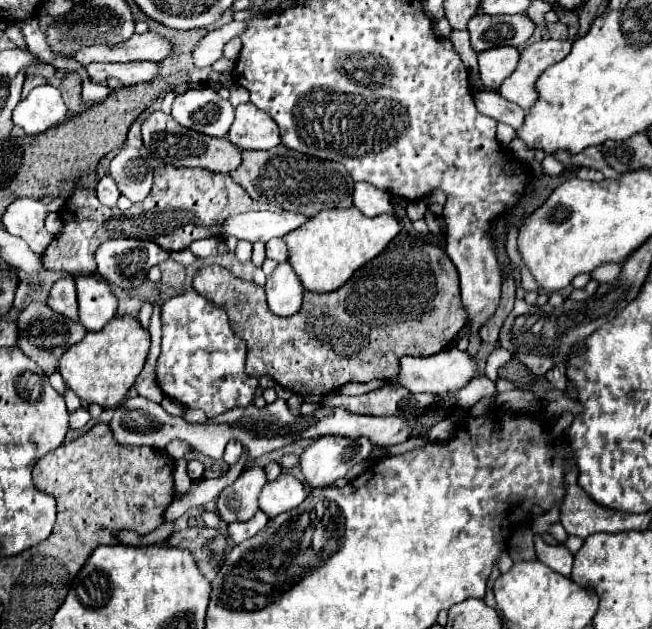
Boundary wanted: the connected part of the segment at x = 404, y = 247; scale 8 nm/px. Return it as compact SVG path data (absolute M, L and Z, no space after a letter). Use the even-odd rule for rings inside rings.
M401 230L401 232L387 244L387 248L385 248L375 260L371 260L371 262L367 262L365 266L361 266L339 290L329 292L329 294L305 292L301 310L299 310L295 316L289 316L289 318L279 318L279 316L275 316L275 314L269 312L267 302L265 302L265 290L263 290L261 286L241 286L241 282L247 282L247 280L241 280L241 278L233 276L229 270L225 270L225 268L219 266L219 264L209 266L209 268L205 268L205 270L197 270L195 276L193 276L193 288L195 288L201 296L209 298L213 304L223 306L223 308L227 310L227 314L229 314L229 322L231 322L233 332L235 332L237 336L243 336L243 340L247 342L247 364L245 364L245 372L247 372L249 376L255 376L255 378L259 378L259 376L263 376L263 374L269 374L279 386L283 386L285 390L291 390L291 392L297 394L297 396L307 396L307 394L309 394L309 396L327 396L329 392L335 392L335 390L339 390L341 386L345 386L345 384L349 384L349 382L389 380L389 378L393 378L393 376L397 374L397 364L399 364L399 358L401 358L401 356L435 356L435 354L443 352L443 348L449 348L449 346L455 342L455 336L457 336L457 334L463 330L463 326L467 324L465 310L463 310L463 306L461 306L461 294L459 294L459 274L457 274L453 262L447 258L447 254L445 254L439 246L435 246L435 244L431 244L431 242L427 242L427 240L419 238L419 236L415 236L415 234L409 234L407 230Z

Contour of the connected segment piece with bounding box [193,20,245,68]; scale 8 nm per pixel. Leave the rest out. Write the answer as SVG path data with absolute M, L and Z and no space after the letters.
M229 22L225 26L221 26L219 30L213 30L211 34L207 34L197 48L193 50L193 62L197 68L209 68L211 64L215 64L219 58L223 58L223 48L225 44L239 36L245 28L245 22Z

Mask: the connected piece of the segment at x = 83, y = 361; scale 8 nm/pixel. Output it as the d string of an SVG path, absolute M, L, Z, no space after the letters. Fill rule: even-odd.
M115 316L103 330L87 332L81 342L71 346L61 360L57 370L61 372L63 380L73 388L73 392L85 400L95 402L103 408L113 408L119 404L127 390L135 384L135 378L141 374L151 348L151 336L137 318L133 316Z

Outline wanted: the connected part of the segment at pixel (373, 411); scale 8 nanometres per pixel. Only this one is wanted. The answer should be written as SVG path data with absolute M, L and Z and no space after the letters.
M383 386L379 390L371 390L363 396L345 396L345 394L335 394L324 397L327 406L343 407L355 414L367 414L367 416L397 416L399 406L407 398L405 388L389 388Z

